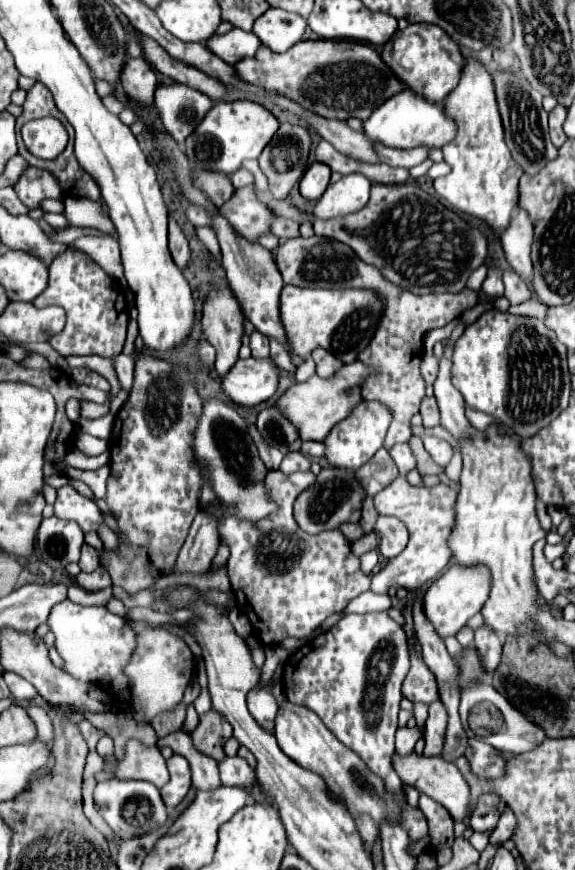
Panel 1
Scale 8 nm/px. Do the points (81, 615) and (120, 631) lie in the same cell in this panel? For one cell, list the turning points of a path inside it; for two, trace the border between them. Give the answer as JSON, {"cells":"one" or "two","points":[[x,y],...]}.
{"cells":"one","points":[[117,633]]}

